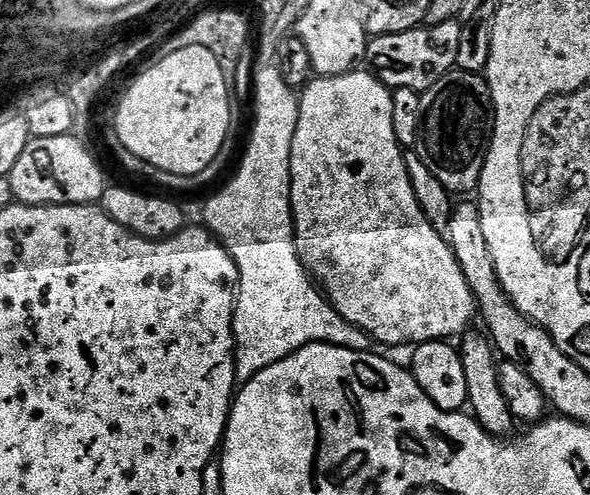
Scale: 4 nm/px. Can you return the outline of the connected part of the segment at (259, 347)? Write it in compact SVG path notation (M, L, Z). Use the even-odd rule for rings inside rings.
M282 70L263 71L255 79L255 128L251 131L251 144L247 147L247 152L243 155L243 164L239 167L239 172L231 179L228 187L223 187L207 203L207 208L203 211L202 222L206 230L210 231L216 239L222 243L223 248L233 257L233 261L239 270L239 282L237 284L237 298L235 300L235 354L233 362L235 365L235 378L239 381L246 381L266 369L269 365L277 365L282 359L287 359L291 355L296 355L302 347L308 347L310 343L328 343L334 347L344 347L354 351L371 351L373 340L359 327L354 327L345 317L337 313L337 309L321 294L320 288L309 278L306 267L299 259L299 254L295 248L295 220L291 218L291 146L293 145L293 133L297 129L299 120L299 99L296 92L283 78Z

